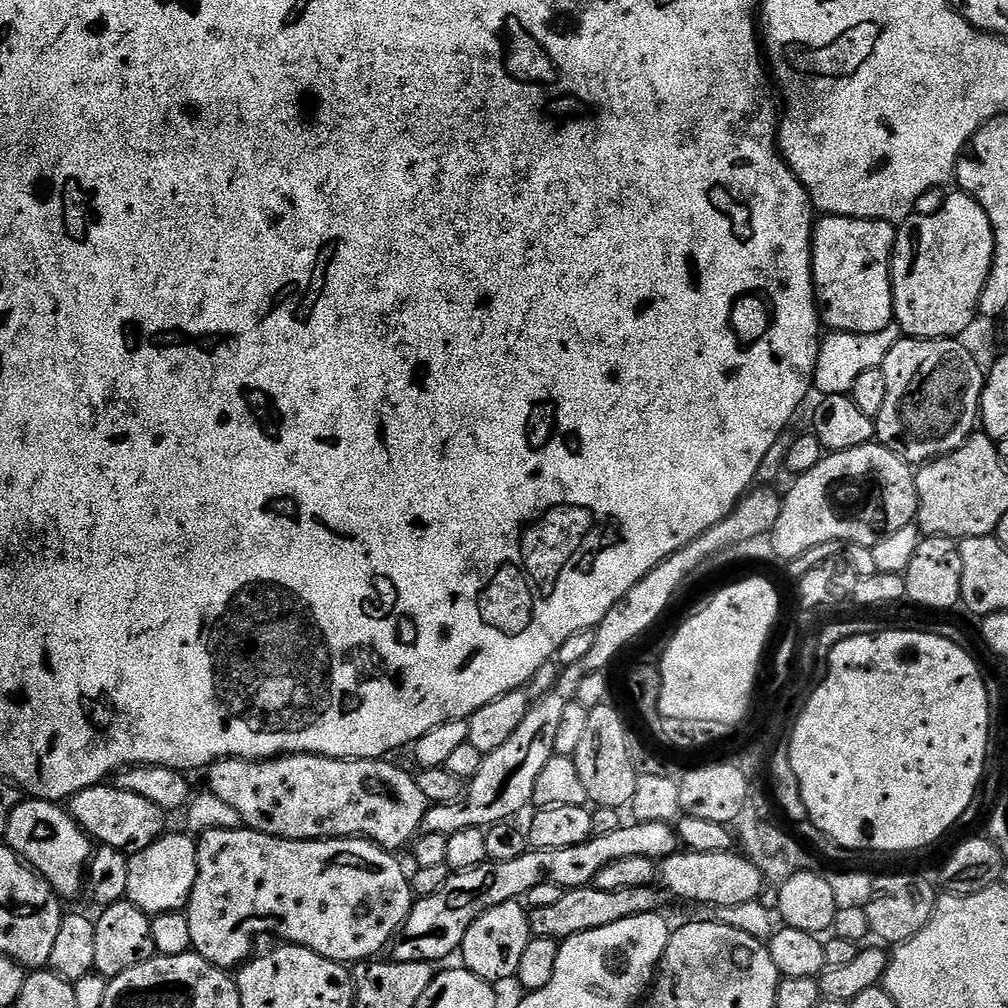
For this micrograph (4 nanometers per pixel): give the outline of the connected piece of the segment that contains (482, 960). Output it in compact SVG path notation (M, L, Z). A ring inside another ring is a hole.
M520 900L502 902L502 906L486 910L486 914L482 914L482 918L478 918L470 930L466 930L466 938L460 943L459 955L464 956L463 967L489 982L511 981L518 970L518 962L522 962L526 946L534 939L528 913L529 909Z

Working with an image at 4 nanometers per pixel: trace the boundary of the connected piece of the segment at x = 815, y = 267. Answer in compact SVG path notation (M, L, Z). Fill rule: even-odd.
M821 215L815 221L812 230L812 281L816 287L816 306L820 310L820 319L825 329L850 334L878 334L878 330L886 330L886 326L894 323L892 311L892 248L896 244L897 225L885 220L859 220L849 216Z

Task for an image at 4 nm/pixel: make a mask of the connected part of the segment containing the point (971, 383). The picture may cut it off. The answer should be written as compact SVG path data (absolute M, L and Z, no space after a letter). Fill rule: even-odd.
M901 338L894 350L886 354L883 366L886 374L886 403L874 418L876 440L898 458L913 466L923 466L929 460L958 450L973 435L980 415L980 399L986 379L974 358L962 348L956 338L947 340L917 340Z

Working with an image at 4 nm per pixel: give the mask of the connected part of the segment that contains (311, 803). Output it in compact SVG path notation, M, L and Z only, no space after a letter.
M293 754L291 756L278 756L270 760L243 760L241 756L231 756L225 760L218 760L207 769L208 784L207 791L213 792L221 802L227 802L234 810L238 810L240 823L245 828L251 828L254 832L270 834L283 840L347 840L359 838L372 840L380 848L385 848L393 854L399 853L399 848L404 848L417 839L420 832L420 823L424 820L425 814L430 807L428 799L418 790L418 782L413 773L403 772L396 764L387 764L387 759L378 760L331 760L328 756L310 756L307 754Z

